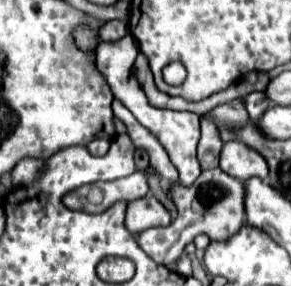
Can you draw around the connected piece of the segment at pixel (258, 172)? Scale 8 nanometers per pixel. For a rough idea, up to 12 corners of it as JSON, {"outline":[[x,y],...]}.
{"outline":[[243,142],[223,144],[219,168],[237,180],[267,178],[267,162]]}

